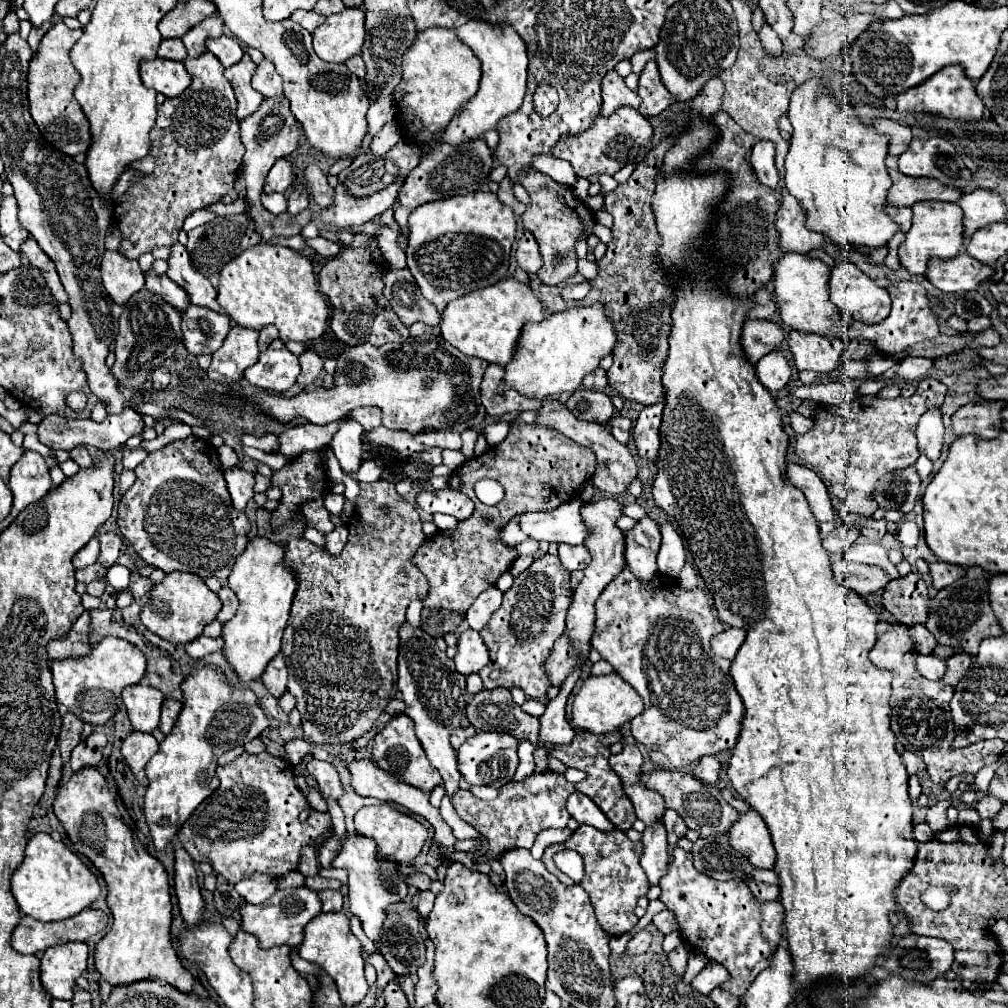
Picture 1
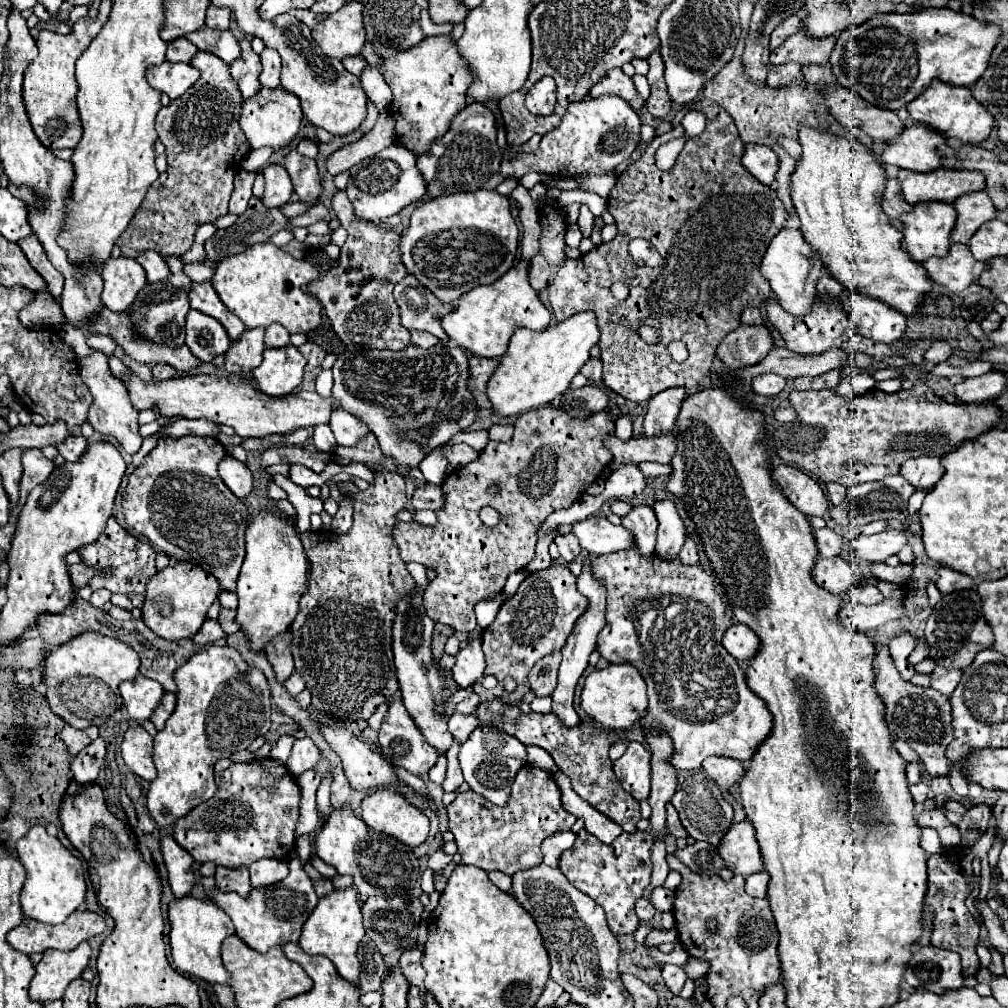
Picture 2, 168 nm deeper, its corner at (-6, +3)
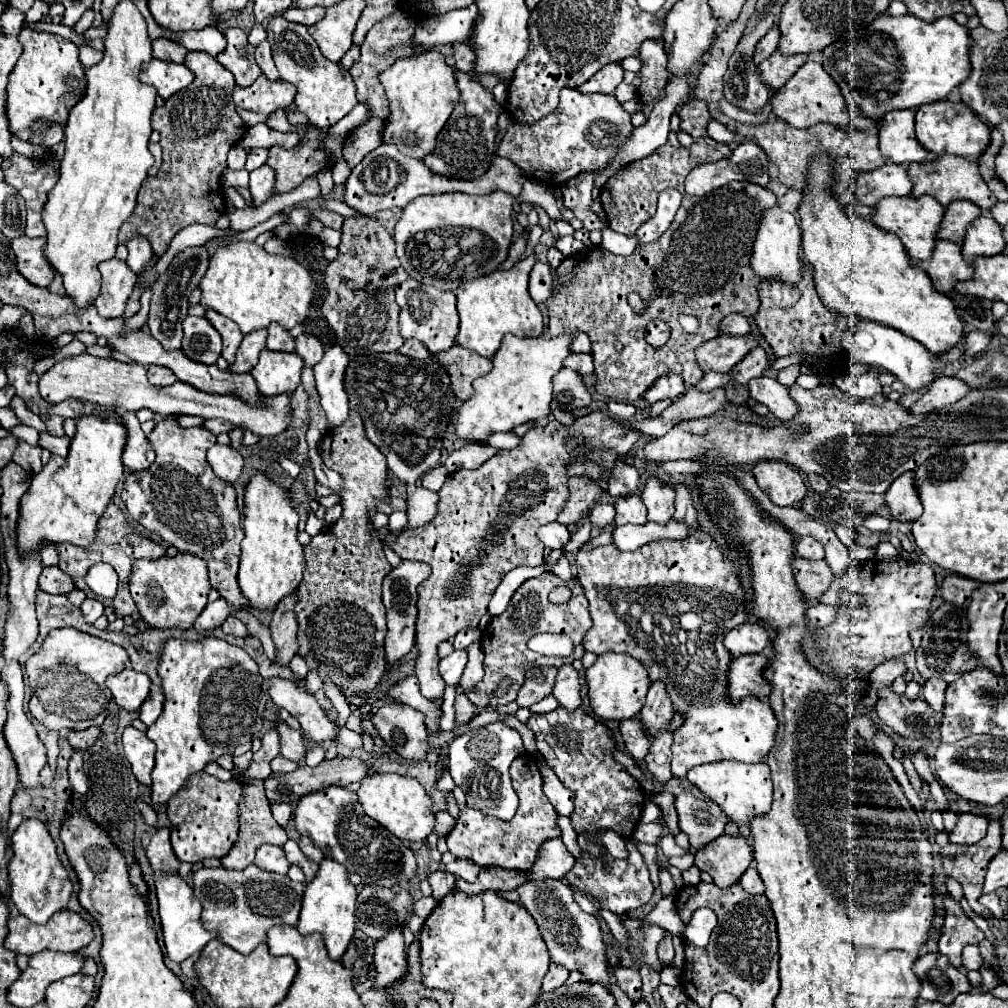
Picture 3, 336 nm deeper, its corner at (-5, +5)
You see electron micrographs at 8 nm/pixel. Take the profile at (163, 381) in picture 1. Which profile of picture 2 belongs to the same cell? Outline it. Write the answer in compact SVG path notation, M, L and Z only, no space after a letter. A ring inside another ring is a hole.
M165 363L153 365L153 379L155 379L155 381L167 381L167 379L171 379L171 377L175 377L175 375L177 375L177 371L175 371L173 367L165 365Z

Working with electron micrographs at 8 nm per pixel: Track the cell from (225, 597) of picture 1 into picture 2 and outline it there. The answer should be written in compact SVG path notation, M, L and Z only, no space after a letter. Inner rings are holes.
M221 607L219 625L223 627L223 631L225 631L227 635L239 631L239 627L237 627L237 623L235 623L235 609L225 609L225 607Z

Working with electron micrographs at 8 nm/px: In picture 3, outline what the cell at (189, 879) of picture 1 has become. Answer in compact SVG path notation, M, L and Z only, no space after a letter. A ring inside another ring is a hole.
M160 827L152 835L150 843L146 845L146 857L154 871L160 873L178 873L180 861L176 859L172 847L170 847L170 829Z

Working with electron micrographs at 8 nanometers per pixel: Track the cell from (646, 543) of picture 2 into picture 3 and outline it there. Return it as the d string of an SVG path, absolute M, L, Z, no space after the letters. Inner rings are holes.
M636 493L620 497L614 503L614 509L616 509L616 517L614 517L616 525L626 525L626 523L644 525L646 523L646 507Z

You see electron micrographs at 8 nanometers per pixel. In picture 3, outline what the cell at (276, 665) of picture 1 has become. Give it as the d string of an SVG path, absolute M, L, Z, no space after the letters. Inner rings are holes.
M290 593L288 597L284 597L274 611L272 623L270 623L270 633L272 639L276 643L276 661L280 665L288 665L290 659L298 653L298 621L296 621L296 613L294 613L294 605L296 605L296 593Z

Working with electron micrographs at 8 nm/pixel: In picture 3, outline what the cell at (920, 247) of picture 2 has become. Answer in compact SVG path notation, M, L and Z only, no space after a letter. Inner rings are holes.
M922 195L922 197L884 197L874 205L874 213L870 215L870 221L888 231L894 233L910 259L914 261L924 261L932 255L932 245L936 243L936 231L940 227L940 219L944 217L944 207L930 195Z

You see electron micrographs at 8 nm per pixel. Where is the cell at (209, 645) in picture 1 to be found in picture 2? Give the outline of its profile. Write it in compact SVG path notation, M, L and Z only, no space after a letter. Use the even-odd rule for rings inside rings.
M207 619L207 621L203 623L203 627L197 631L197 635L193 637L193 641L195 641L197 645L207 645L207 643L213 643L213 641L217 641L217 639L221 639L221 637L225 637L225 631L221 631L221 625Z

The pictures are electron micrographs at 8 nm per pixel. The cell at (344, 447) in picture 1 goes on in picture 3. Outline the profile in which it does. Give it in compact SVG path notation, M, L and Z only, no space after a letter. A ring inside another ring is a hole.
M332 345L320 363L314 365L316 389L322 409L328 417L328 427L340 427L348 419L348 395L344 391L344 373L348 367L348 355L340 345Z

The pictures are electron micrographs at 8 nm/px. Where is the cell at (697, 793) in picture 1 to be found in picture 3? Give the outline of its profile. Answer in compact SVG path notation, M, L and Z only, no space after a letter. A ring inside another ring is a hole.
M688 791L676 797L676 811L680 829L690 837L690 845L694 849L702 849L716 837L724 835L724 813L712 805L704 795L692 795Z

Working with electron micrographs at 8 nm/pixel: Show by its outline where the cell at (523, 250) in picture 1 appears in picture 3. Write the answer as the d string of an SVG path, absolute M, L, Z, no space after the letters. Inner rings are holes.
M536 261L532 271L530 271L530 295L532 295L532 299L538 305L546 303L548 297L552 295L552 289L554 289L552 269L548 267L548 263Z

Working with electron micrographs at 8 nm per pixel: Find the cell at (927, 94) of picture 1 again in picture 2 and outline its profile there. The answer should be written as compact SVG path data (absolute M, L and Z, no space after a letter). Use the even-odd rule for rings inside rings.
M933 79L933 83L917 99L913 99L913 103L907 105L907 111L911 119L935 127L935 131L949 137L959 137L963 143L981 143L987 139L993 127L993 117L981 103L977 103L969 87L955 87L941 79Z

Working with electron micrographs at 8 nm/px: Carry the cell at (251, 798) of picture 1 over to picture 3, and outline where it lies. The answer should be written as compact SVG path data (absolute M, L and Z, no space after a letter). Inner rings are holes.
M202 771L192 773L192 777L188 777L188 781L184 783L184 789L180 789L168 801L172 849L180 861L198 863L206 857L222 859L224 853L228 853L228 849L232 847L232 841L236 841L240 793L242 793L242 783L234 779L222 783Z

